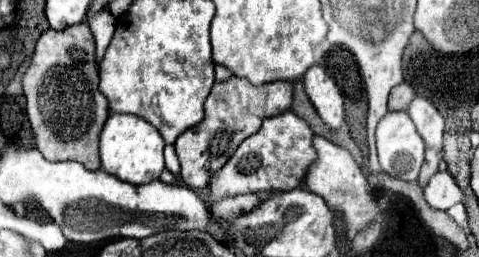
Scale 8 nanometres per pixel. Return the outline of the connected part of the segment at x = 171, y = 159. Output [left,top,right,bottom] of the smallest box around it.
[164,145,180,175]

